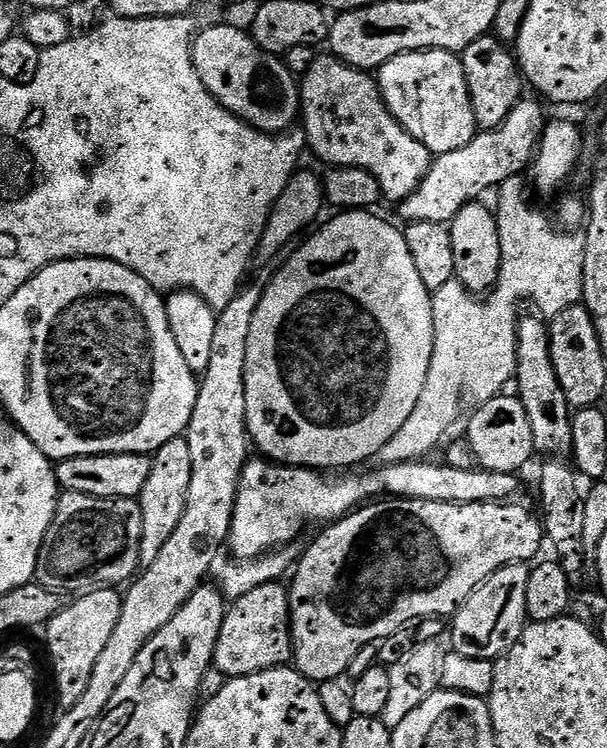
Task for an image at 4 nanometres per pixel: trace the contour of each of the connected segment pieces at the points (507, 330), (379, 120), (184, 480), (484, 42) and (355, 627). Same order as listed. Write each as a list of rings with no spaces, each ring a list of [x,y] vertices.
[[[523,175],[515,176],[514,178],[506,178],[506,182],[502,182],[500,184],[500,187],[498,191],[495,193],[496,196],[496,204],[494,203],[494,211],[496,213],[496,221],[500,223],[500,245],[502,246],[502,266],[500,267],[500,277],[498,278],[498,282],[493,286],[492,291],[487,293],[483,298],[481,298],[477,293],[468,291],[467,288],[465,288],[462,281],[457,279],[452,279],[450,282],[446,282],[446,286],[442,286],[439,290],[432,293],[432,313],[434,314],[434,354],[430,354],[430,370],[426,370],[426,386],[422,386],[422,394],[418,394],[418,402],[414,406],[414,410],[410,414],[410,418],[406,418],[406,422],[402,422],[402,430],[398,430],[398,434],[394,434],[394,438],[390,438],[390,442],[386,442],[386,446],[382,446],[382,450],[380,451],[378,460],[381,465],[385,464],[405,464],[406,462],[410,462],[411,460],[419,460],[423,461],[425,459],[424,456],[427,454],[427,452],[432,452],[435,450],[436,447],[440,444],[440,439],[443,438],[444,432],[448,432],[451,430],[452,427],[455,426],[456,423],[460,420],[460,411],[463,410],[464,407],[467,406],[467,404],[472,404],[471,406],[479,406],[481,404],[485,404],[486,402],[490,402],[495,396],[501,395],[505,391],[504,388],[507,386],[507,384],[511,385],[513,381],[515,381],[516,378],[516,359],[518,358],[518,330],[516,329],[516,324],[514,321],[517,319],[518,311],[516,312],[516,307],[519,306],[520,300],[533,300],[534,303],[537,304],[540,309],[538,309],[539,315],[544,318],[551,318],[553,316],[556,316],[561,312],[562,310],[566,310],[567,308],[574,308],[577,307],[583,301],[584,298],[584,259],[586,258],[586,246],[584,245],[584,238],[583,235],[577,234],[575,231],[572,230],[561,230],[555,223],[554,225],[551,224],[550,221],[547,220],[546,217],[543,216],[542,213],[539,212],[536,208],[531,208],[532,204],[532,196],[534,197],[533,189],[530,187],[529,181],[528,184],[526,181],[524,181],[525,177]]]
[[[330,54],[319,55],[311,64],[310,70],[304,73],[299,81],[300,86],[300,110],[302,113],[302,131],[307,147],[320,160],[325,160],[328,166],[338,168],[361,168],[374,178],[382,186],[384,196],[393,202],[405,200],[426,178],[426,174],[432,168],[433,154],[414,138],[394,118],[380,93],[377,77],[371,71],[351,68],[341,63]]]
[[[175,436],[166,446],[151,453],[152,465],[150,478],[146,478],[146,486],[142,486],[138,497],[142,510],[142,546],[140,547],[140,563],[148,565],[158,558],[162,546],[174,535],[178,521],[182,519],[182,510],[186,510],[186,490],[190,490],[190,446],[183,436]]]
[[[494,34],[470,42],[470,46],[464,48],[462,59],[477,129],[492,132],[502,126],[518,102],[525,99],[526,81],[524,73],[520,71],[520,61],[516,59],[515,51]]]
[[[384,498],[381,500],[384,500],[381,504],[365,503],[349,512],[347,516],[341,516],[339,520],[329,523],[323,529],[325,532],[305,550],[304,557],[301,555],[295,565],[294,575],[296,574],[296,577],[293,578],[292,584],[290,583],[288,593],[288,605],[292,615],[292,660],[296,671],[310,681],[340,680],[348,671],[348,663],[354,659],[354,654],[358,654],[358,650],[362,650],[362,646],[382,642],[388,636],[396,635],[401,628],[411,625],[413,622],[429,618],[451,617],[466,602],[466,598],[470,598],[470,594],[474,594],[476,587],[482,582],[486,582],[486,578],[490,574],[494,574],[499,568],[507,564],[535,561],[540,547],[546,544],[541,517],[535,511],[532,513],[526,505],[516,504],[517,502],[443,504],[429,500],[406,500],[403,498]]]

